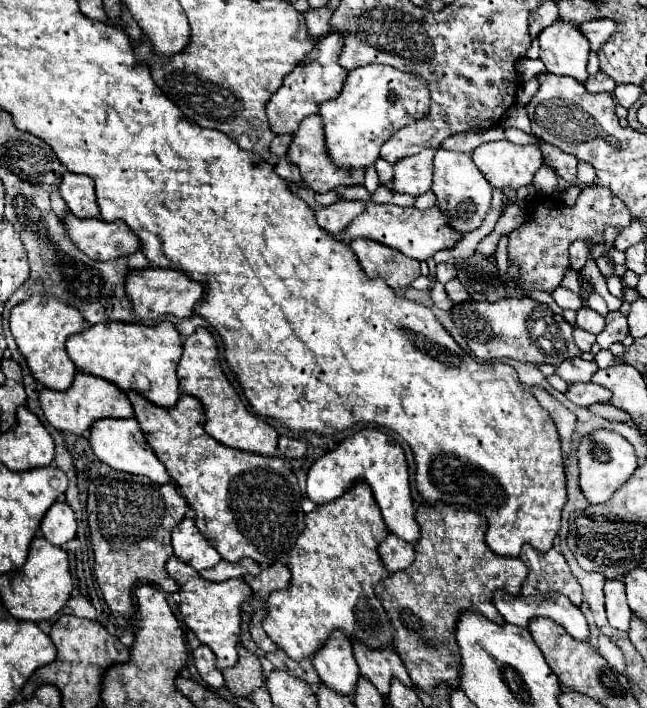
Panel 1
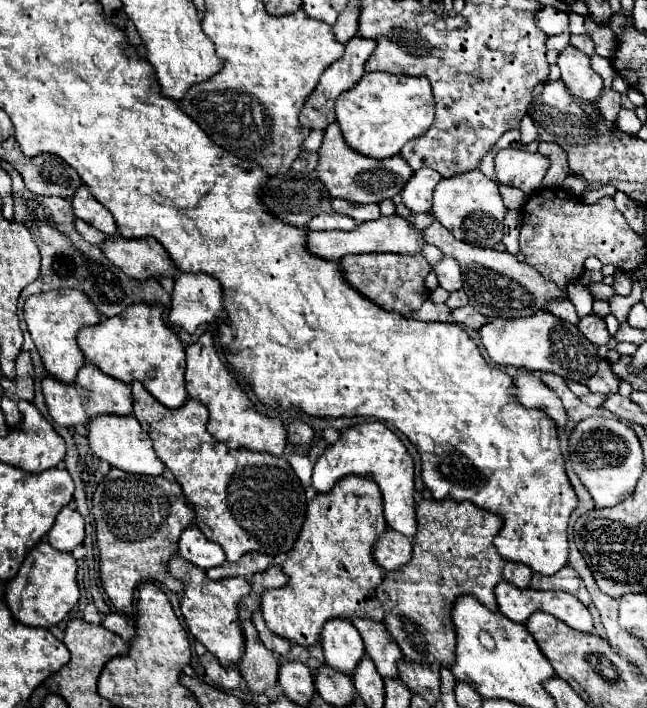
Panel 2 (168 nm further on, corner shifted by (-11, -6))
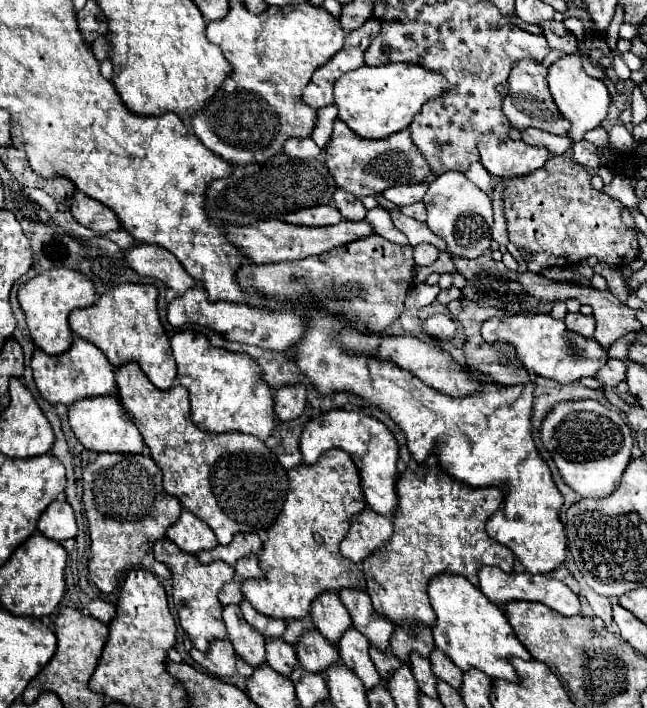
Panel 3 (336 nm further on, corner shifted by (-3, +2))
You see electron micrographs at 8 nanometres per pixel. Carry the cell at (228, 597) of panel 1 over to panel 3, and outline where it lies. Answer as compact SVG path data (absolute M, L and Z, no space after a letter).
M160 539L154 545L154 557L156 561L168 565L168 569L172 571L172 601L178 609L180 625L192 639L194 647L198 651L208 651L214 639L226 639L228 633L222 621L222 605L218 601L218 591L234 579L234 569L224 561L212 561L204 565L196 561L196 555L176 549L176 545L172 545L172 541L168 539Z

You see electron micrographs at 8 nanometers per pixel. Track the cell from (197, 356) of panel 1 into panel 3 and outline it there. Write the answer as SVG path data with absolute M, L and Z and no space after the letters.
M186 327L178 331L172 339L172 355L178 365L176 381L190 391L192 421L198 429L208 433L248 433L266 441L274 429L274 401L272 391L264 381L260 381L256 365L244 353L234 353L228 349L212 347L208 339Z

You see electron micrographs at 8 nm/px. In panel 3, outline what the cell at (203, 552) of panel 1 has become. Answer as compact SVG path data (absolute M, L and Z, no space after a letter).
M182 511L178 521L168 529L166 537L172 543L176 543L178 549L192 553L192 555L200 551L210 551L218 545L214 531L188 511Z

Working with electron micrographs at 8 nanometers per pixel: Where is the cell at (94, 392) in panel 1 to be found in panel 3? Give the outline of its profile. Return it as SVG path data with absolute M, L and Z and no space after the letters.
M74 337L72 347L62 353L62 355L46 355L44 351L36 349L32 357L32 371L34 371L34 381L40 391L40 395L52 403L52 405L66 405L70 407L72 403L86 399L86 397L102 397L102 395L112 395L116 391L116 381L114 381L114 367L108 363L104 353L80 339Z

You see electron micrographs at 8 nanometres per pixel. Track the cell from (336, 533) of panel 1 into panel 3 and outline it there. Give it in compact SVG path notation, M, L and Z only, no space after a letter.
M332 449L316 465L298 465L290 471L290 489L280 521L268 529L268 541L258 555L264 579L248 579L242 585L250 605L274 619L302 619L312 601L326 591L364 589L366 579L358 563L340 555L340 543L350 529L354 515L368 505L362 491L360 473L348 453Z

